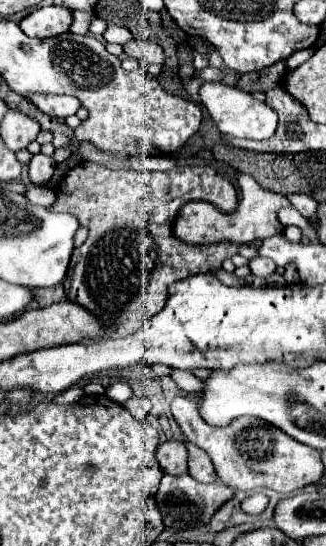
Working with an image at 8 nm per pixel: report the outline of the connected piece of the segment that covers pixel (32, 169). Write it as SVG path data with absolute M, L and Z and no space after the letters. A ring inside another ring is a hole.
M37 153L29 161L29 179L33 185L45 185L55 171L55 163L51 157Z

